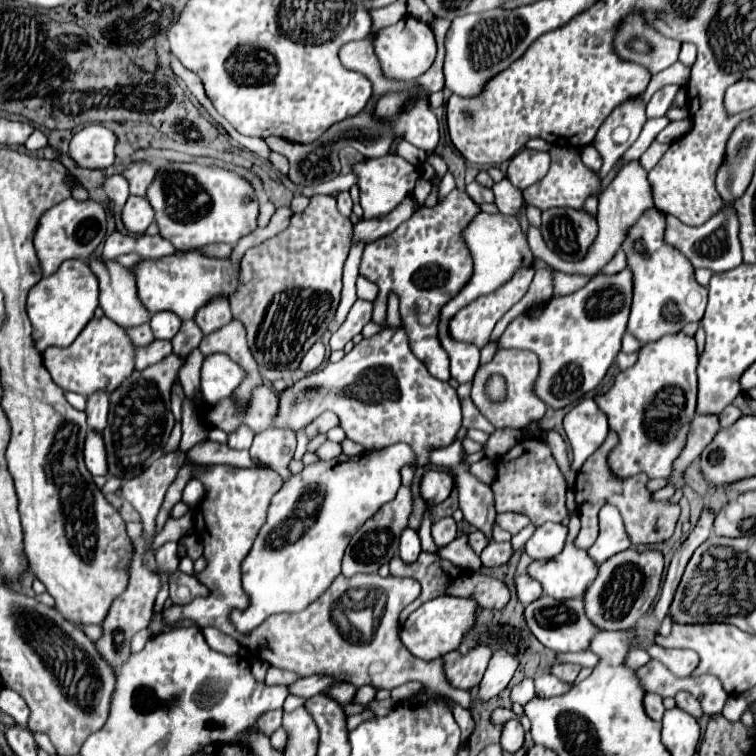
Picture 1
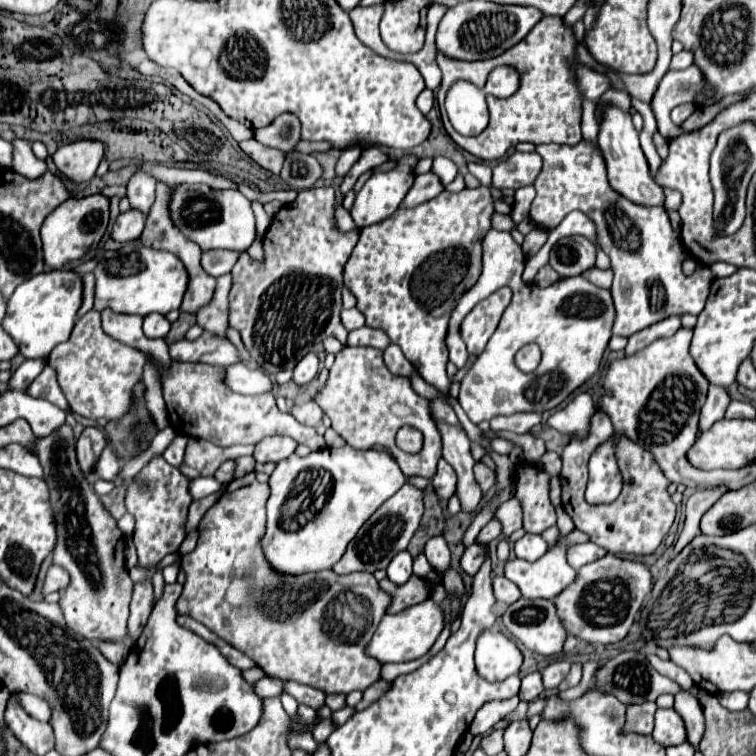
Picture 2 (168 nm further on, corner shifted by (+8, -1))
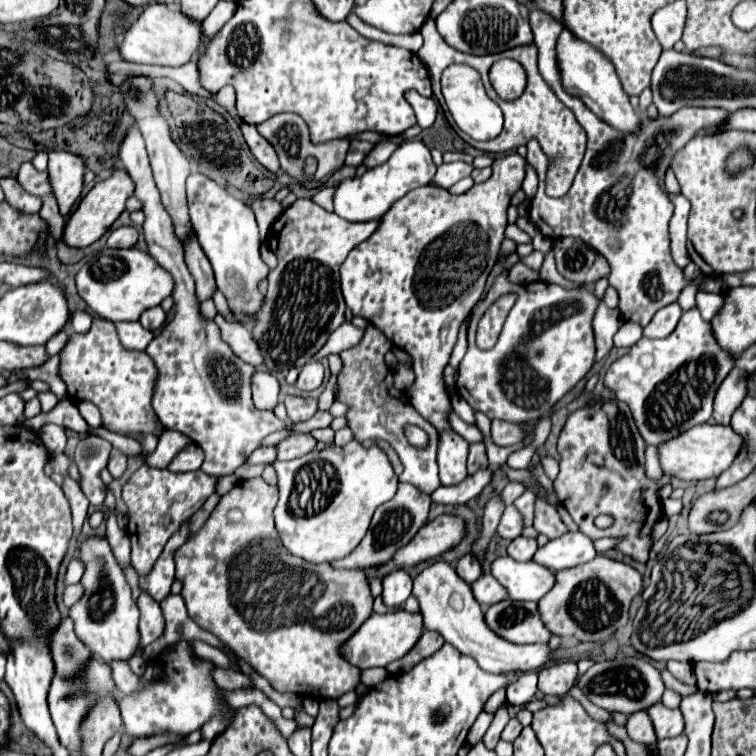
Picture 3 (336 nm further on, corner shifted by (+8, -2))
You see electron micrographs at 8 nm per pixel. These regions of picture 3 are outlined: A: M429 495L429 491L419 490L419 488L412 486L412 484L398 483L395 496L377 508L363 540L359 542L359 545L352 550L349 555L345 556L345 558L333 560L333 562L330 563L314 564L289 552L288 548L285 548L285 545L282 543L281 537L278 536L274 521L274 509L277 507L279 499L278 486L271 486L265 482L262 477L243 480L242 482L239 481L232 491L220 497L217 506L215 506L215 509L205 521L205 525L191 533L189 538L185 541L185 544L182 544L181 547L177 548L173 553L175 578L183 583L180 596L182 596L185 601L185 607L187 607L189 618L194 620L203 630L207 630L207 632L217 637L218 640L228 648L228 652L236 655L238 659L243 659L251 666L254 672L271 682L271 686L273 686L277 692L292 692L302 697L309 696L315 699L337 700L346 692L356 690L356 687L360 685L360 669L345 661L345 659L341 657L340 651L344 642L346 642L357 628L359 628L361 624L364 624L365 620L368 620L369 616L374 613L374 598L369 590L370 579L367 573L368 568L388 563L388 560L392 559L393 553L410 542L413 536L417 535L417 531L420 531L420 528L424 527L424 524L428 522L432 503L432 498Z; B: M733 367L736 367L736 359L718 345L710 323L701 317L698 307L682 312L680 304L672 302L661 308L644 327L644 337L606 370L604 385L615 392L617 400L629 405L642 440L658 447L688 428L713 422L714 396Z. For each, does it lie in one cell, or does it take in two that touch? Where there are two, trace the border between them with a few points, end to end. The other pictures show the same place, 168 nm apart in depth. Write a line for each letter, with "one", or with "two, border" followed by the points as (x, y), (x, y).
A: two, border (330, 562), (335, 568), (362, 569), (366, 572)
B: two, border (682, 312), (674, 330), (665, 337), (644, 337)

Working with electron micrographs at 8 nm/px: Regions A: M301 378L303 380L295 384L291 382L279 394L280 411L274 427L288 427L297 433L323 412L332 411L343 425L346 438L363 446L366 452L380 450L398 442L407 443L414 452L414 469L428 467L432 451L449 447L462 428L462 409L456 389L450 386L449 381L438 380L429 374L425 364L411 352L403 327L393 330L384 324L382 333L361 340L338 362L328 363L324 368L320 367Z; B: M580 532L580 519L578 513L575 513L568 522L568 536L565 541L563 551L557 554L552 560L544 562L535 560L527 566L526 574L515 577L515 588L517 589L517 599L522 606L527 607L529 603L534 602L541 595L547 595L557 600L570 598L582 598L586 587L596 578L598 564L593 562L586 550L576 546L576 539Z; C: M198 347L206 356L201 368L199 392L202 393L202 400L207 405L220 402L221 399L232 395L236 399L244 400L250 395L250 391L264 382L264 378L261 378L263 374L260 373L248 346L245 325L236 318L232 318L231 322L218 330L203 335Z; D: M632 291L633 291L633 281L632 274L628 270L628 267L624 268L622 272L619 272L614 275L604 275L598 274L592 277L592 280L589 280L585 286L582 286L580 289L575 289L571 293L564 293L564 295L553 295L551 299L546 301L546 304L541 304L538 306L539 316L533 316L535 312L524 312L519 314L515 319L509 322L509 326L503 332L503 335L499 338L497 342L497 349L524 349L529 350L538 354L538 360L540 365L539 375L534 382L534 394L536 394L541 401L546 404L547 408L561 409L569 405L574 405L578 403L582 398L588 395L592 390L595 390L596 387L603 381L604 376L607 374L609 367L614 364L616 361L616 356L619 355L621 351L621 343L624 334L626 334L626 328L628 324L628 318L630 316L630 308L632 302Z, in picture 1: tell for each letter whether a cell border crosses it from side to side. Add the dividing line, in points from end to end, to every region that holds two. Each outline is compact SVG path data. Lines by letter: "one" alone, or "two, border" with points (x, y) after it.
A: one
B: two, border (526, 574), (541, 586), (542, 594)
C: two, border (206, 357), (211, 353), (224, 353), (245, 370), (247, 375), (245, 379), (232, 394)
D: one

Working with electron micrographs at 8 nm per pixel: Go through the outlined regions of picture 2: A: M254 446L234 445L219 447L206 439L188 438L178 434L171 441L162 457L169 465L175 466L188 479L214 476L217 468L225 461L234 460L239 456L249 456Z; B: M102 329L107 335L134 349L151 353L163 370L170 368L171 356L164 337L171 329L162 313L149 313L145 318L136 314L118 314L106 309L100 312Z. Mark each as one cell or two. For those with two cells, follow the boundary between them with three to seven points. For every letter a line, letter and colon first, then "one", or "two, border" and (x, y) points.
A: two, border (188, 438), (184, 453), (179, 467)
B: two, border (144, 318), (141, 324), (142, 331), (148, 337), (162, 338)

